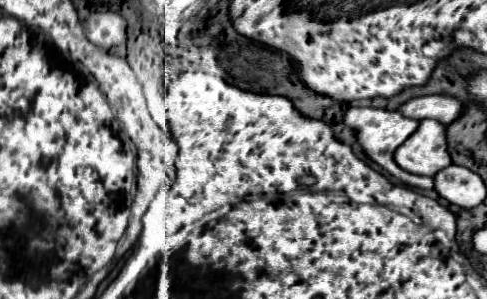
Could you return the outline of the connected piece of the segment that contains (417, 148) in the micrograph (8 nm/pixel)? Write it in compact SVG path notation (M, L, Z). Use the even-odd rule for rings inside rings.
M423 119L419 129L395 151L395 161L405 171L429 177L451 165L445 125L435 119Z

